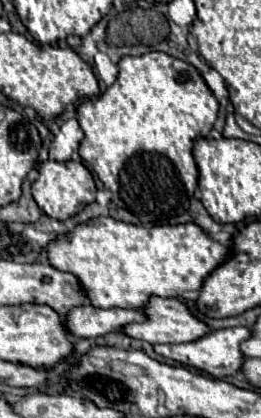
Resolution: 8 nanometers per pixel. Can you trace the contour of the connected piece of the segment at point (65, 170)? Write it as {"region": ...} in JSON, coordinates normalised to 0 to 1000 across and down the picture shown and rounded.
{"region":[[[169,385],[146,409],[153,409],[153,423],[123,438],[123,471],[184,519],[253,529],[253,524],[276,524],[330,490],[368,481],[360,423],[307,385],[253,385],[253,390]]]}

